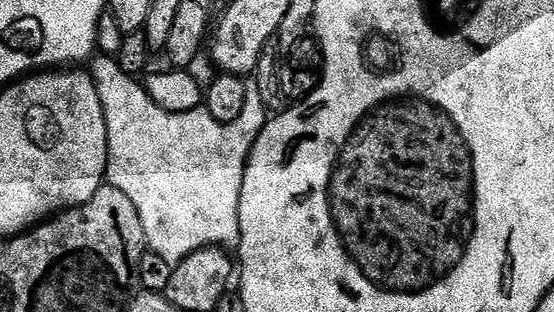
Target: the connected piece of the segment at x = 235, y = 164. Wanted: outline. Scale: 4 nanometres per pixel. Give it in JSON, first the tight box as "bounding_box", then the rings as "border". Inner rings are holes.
{"bounding_box":[88,55,266,264],"border":[[[95,55],[89,63],[88,73],[94,80],[95,87],[98,88],[98,98],[102,100],[102,108],[106,116],[106,128],[108,129],[107,185],[118,188],[118,192],[126,192],[126,196],[130,196],[131,202],[134,203],[134,208],[138,208],[138,216],[142,220],[147,249],[152,250],[158,256],[162,256],[162,260],[175,264],[186,256],[193,254],[195,250],[201,250],[203,246],[239,247],[240,197],[242,196],[242,184],[244,183],[244,170],[248,166],[248,154],[252,151],[252,145],[256,143],[256,138],[262,132],[266,121],[266,107],[256,81],[245,81],[246,102],[242,114],[233,123],[222,124],[218,120],[214,120],[214,116],[205,108],[191,110],[190,112],[178,112],[177,114],[171,114],[162,108],[158,108],[158,104],[154,104],[154,100],[149,96],[147,87],[143,83],[138,84],[139,81],[133,75],[122,72],[121,66],[111,55]]]}

